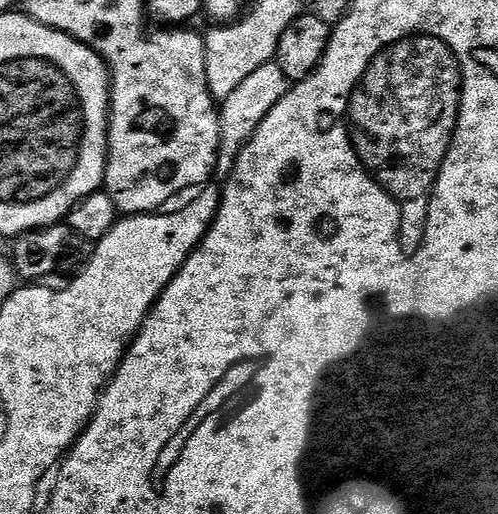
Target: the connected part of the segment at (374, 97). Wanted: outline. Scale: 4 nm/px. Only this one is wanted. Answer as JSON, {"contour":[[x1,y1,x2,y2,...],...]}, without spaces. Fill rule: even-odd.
{"contour":[[418,35,415,37,406,37,403,41,397,41,394,45,389,45,377,57,377,65,369,71,369,77,366,77,365,85,362,85,361,91,357,93,357,101,353,103,353,133,357,133,357,150,360,150,359,159,361,166,365,168,366,173,377,169,381,173,381,181,393,189,393,193,401,193,401,197,417,197,417,193,424,193,428,188,429,181,433,180,433,173,437,172,437,165,441,165,441,153,445,153,445,145,449,145,449,129,457,125,457,116,461,110,461,65,457,61,457,56,437,37,426,37]]}

